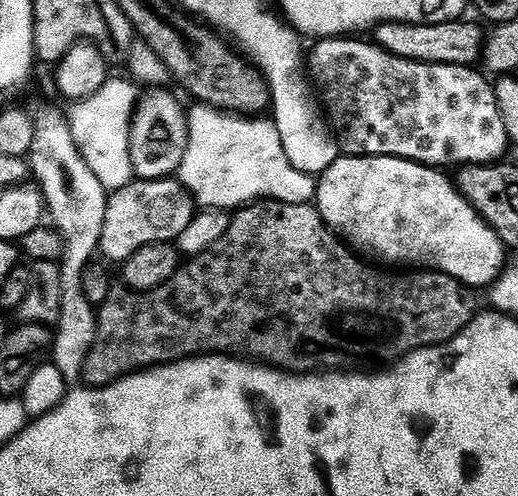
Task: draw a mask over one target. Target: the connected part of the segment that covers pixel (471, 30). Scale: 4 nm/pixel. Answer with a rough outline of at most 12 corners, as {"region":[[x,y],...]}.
{"region":[[463,18],[381,23],[382,50],[419,63],[471,67],[486,31]]}

